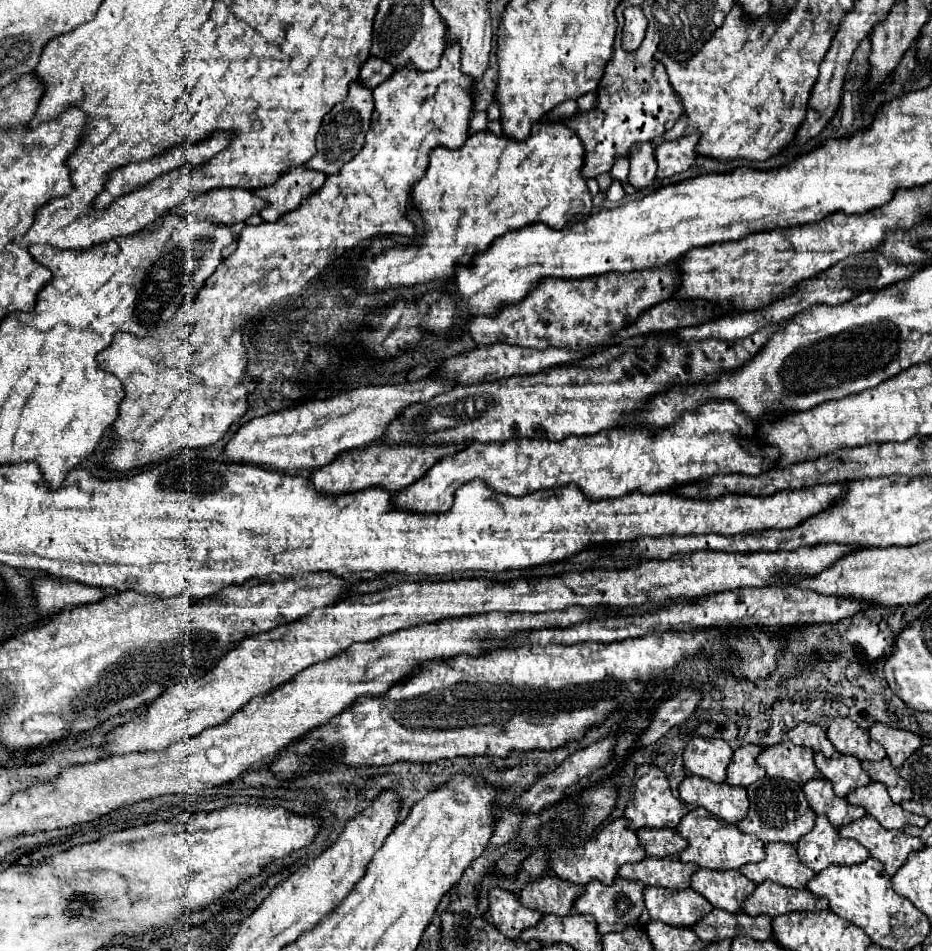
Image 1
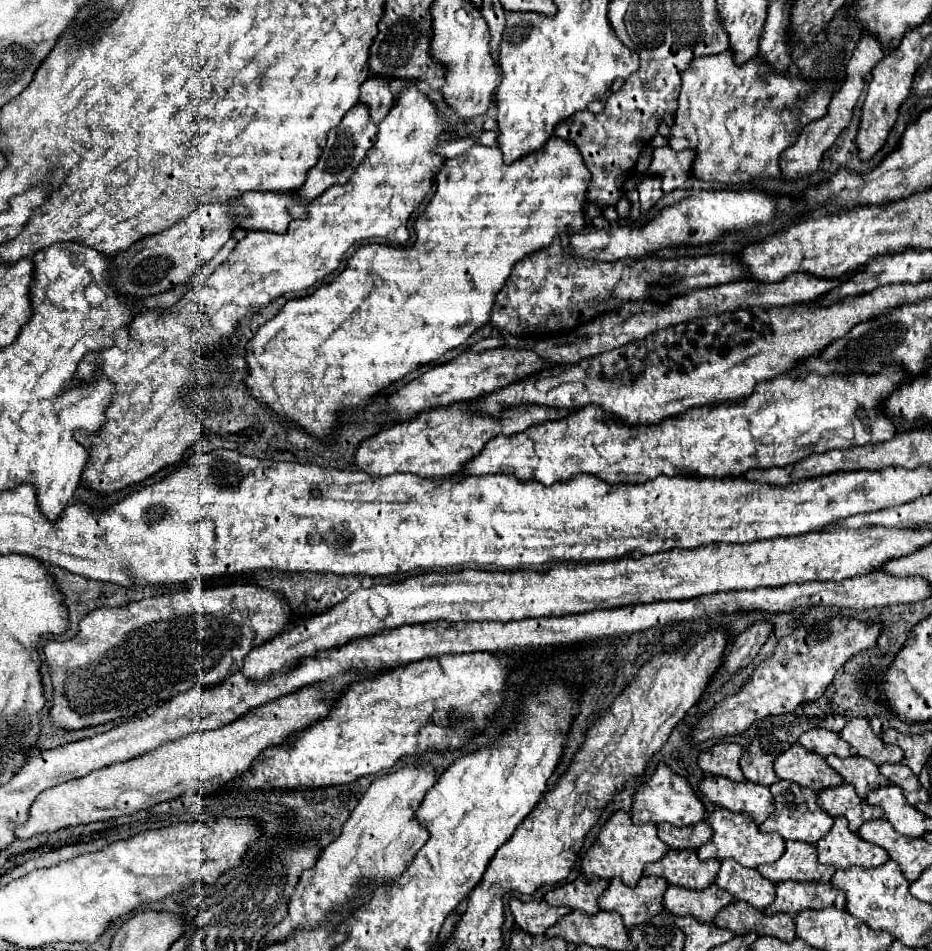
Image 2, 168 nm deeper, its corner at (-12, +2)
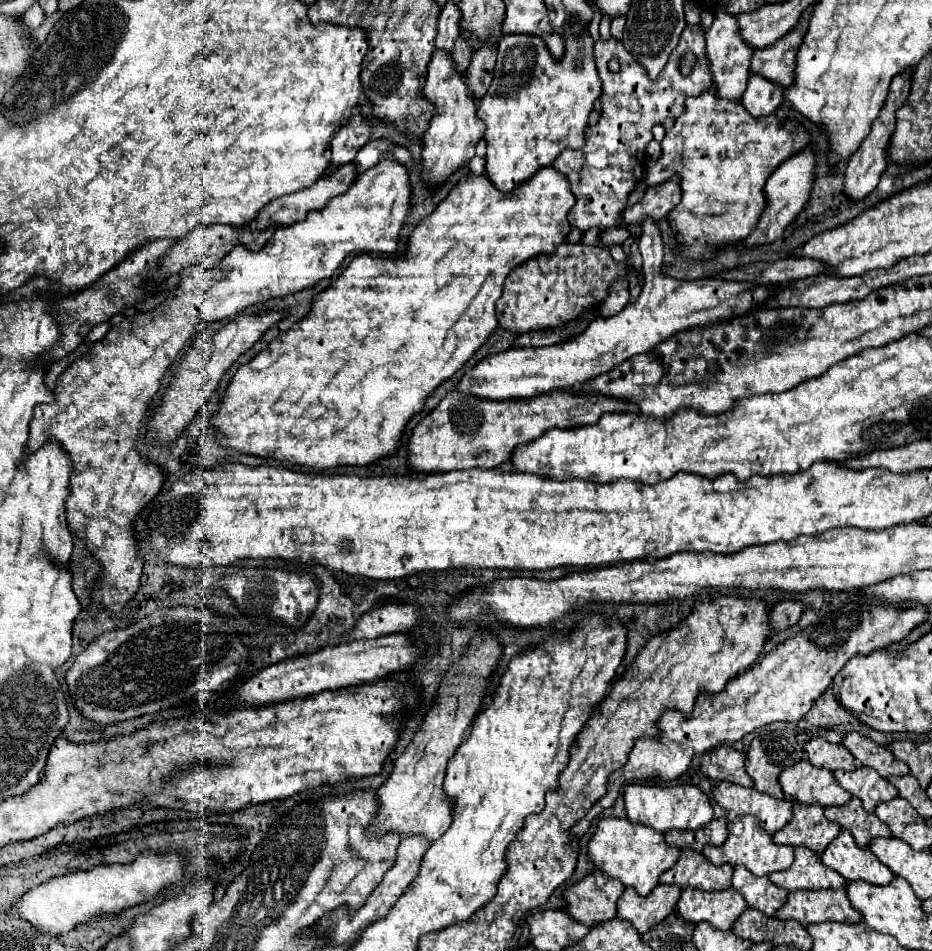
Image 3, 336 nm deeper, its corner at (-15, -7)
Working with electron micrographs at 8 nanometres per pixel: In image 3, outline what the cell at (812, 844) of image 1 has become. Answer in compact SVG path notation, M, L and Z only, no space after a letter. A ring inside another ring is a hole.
M842 830L834 842L822 854L822 864L842 874L846 880L864 880L876 886L892 882L894 874L870 852L870 848L858 848L852 834Z

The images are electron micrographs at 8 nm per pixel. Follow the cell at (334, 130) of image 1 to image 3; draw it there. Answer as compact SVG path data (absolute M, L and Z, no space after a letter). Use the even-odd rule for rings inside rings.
M344 164L336 168L330 176L322 176L308 190L300 190L296 194L288 194L284 198L276 198L270 202L256 220L256 230L266 230L270 226L292 226L306 218L312 210L322 210L330 198L344 194L350 184L356 180L356 166Z

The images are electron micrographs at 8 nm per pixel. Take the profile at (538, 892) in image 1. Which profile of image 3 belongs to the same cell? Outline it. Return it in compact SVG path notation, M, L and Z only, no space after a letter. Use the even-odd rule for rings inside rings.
M594 870L592 874L588 874L585 878L582 878L578 884L572 884L564 890L564 898L566 898L566 912L580 924L586 924L586 926L596 926L596 924L602 924L602 922L608 922L612 918L616 918L616 902L618 898L622 896L624 892L624 884L616 878L602 878L604 872L600 870Z

